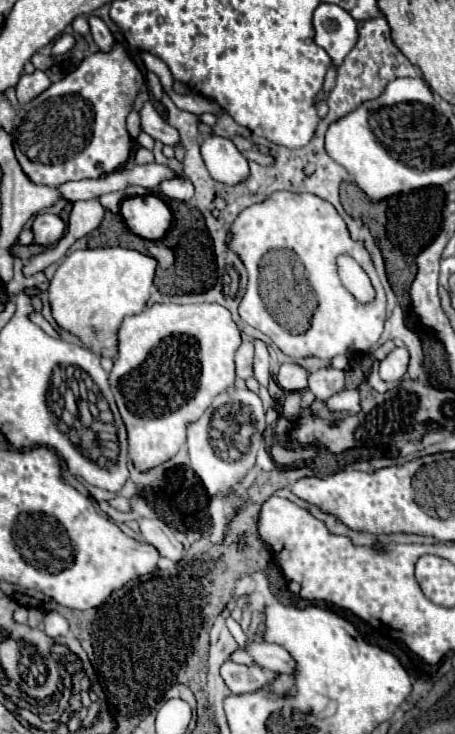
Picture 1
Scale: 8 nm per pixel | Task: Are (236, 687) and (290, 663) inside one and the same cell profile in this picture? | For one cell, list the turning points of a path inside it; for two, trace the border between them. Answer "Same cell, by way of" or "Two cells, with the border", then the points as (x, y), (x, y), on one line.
Two cells, with the border (231, 661), (237, 662), (238, 664), (245, 664), (248, 666), (256, 665), (266, 670), (266, 672), (272, 674)

